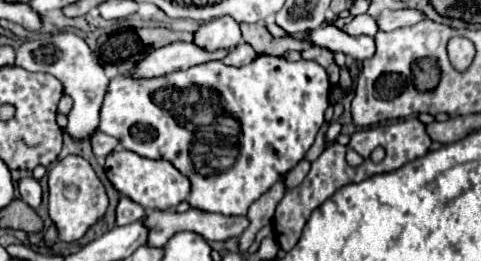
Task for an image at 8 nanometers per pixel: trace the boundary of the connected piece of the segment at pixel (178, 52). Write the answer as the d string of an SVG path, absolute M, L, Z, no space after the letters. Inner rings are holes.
M174 42L164 48L150 52L142 62L136 64L132 76L136 78L152 78L170 74L174 70L188 70L200 62L222 60L230 50L200 50L194 42Z

